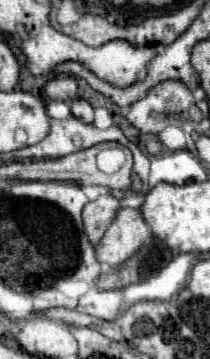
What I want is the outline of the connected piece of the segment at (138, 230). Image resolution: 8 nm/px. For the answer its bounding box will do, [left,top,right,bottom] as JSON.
[94,208,152,268]

